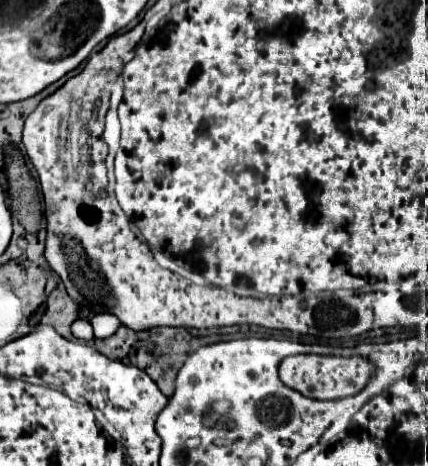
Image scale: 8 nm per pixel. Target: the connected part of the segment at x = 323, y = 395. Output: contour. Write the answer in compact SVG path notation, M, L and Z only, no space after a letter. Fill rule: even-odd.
M305 354L305 356L287 356L279 364L279 378L285 386L291 390L297 390L303 396L315 398L315 400L337 400L337 398L347 398L357 392L361 392L369 376L373 372L373 366L369 360L361 356L315 356L315 354Z

